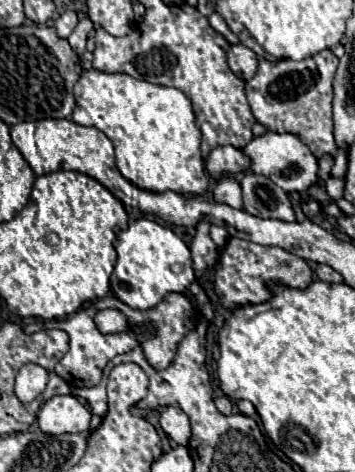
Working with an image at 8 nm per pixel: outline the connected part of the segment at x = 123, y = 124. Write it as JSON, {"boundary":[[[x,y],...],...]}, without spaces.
{"boundary":[[[84,69],[82,77],[74,85],[74,97],[76,107],[72,111],[72,121],[78,125],[92,125],[110,137],[116,151],[116,165],[128,181],[132,181],[140,189],[154,193],[164,193],[170,189],[182,195],[202,195],[206,191],[208,173],[204,169],[204,159],[200,153],[200,131],[194,123],[192,105],[182,91],[140,81],[126,73]]]}

